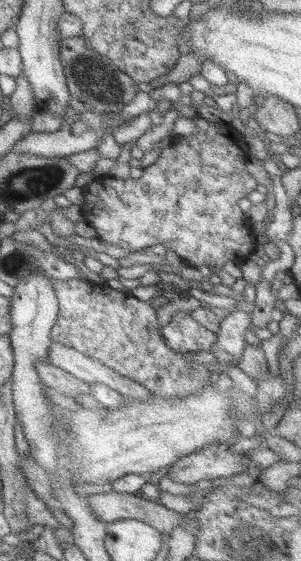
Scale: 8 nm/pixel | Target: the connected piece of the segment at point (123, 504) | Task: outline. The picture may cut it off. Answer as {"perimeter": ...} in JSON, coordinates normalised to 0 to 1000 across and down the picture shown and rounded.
{"perimeter":[[[365,875],[359,879],[326,879],[292,882],[292,902],[312,923],[326,923],[332,930],[369,932],[402,929],[405,925],[445,925],[485,932],[488,938],[525,945],[538,954],[561,954],[578,941],[608,938],[635,948],[641,955],[654,952],[661,939],[648,923],[631,923],[618,916],[591,914],[575,907],[558,907],[532,895],[518,895],[468,881],[412,881],[412,877]]]}

